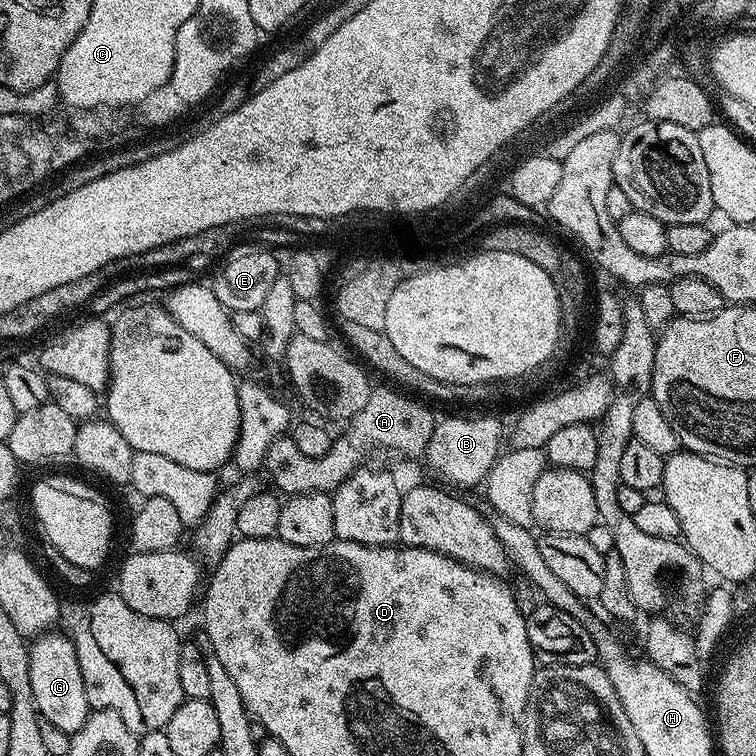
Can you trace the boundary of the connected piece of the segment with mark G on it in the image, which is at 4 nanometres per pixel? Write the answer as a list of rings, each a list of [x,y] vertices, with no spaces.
[[[41,634],[31,641],[28,649],[30,690],[34,694],[34,702],[37,712],[40,713],[40,719],[71,734],[82,730],[82,722],[86,722],[90,709],[73,637],[52,635],[56,634]]]

